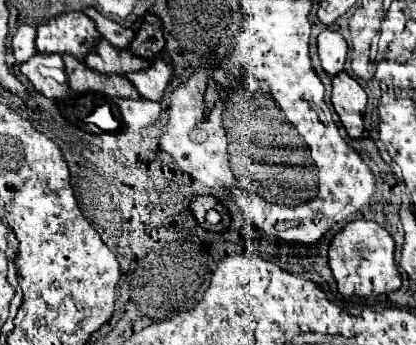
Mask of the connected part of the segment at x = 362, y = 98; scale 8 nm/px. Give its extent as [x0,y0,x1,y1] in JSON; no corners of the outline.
[332,71,366,137]

